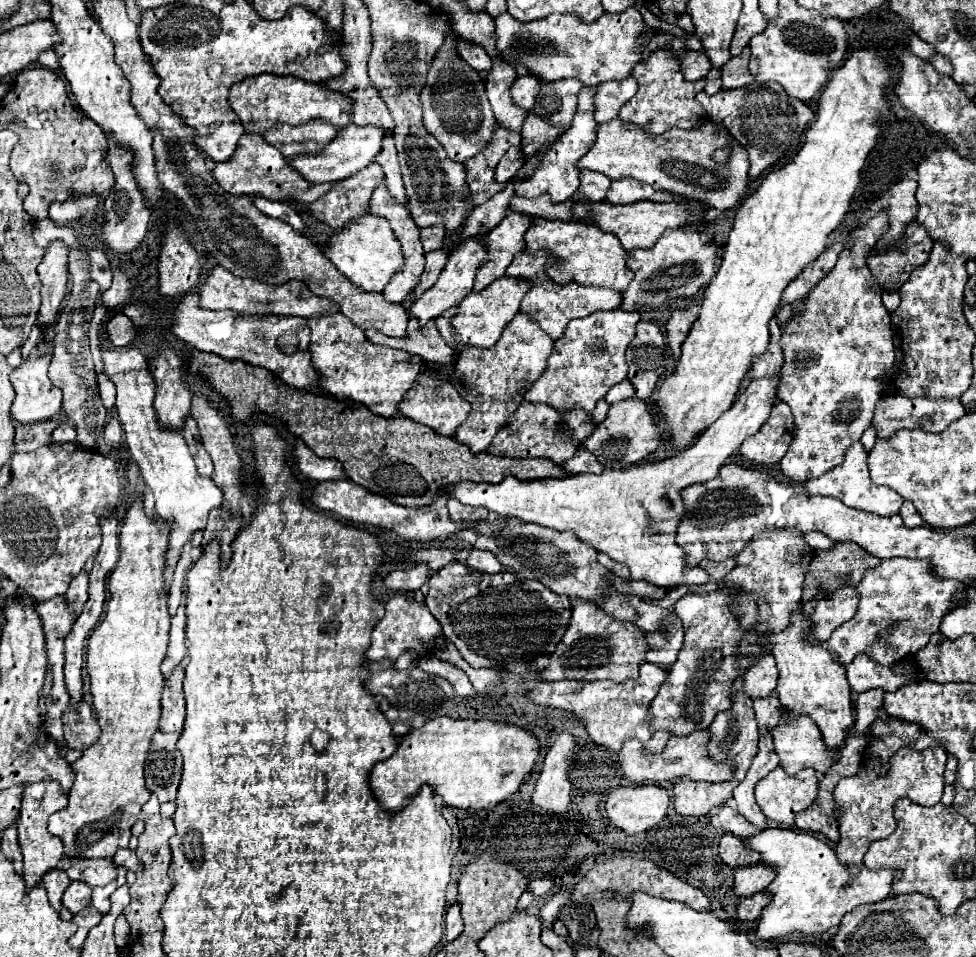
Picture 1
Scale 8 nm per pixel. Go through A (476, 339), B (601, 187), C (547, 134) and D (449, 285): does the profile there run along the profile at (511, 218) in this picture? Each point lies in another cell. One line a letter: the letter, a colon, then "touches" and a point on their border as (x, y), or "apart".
A: touches (488, 285)
B: apart
C: apart
D: touches (481, 262)

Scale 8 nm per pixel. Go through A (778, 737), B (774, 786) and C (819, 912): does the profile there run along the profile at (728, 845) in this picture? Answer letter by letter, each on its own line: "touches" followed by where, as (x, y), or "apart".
A: apart
B: apart
C: touches (751, 849)

